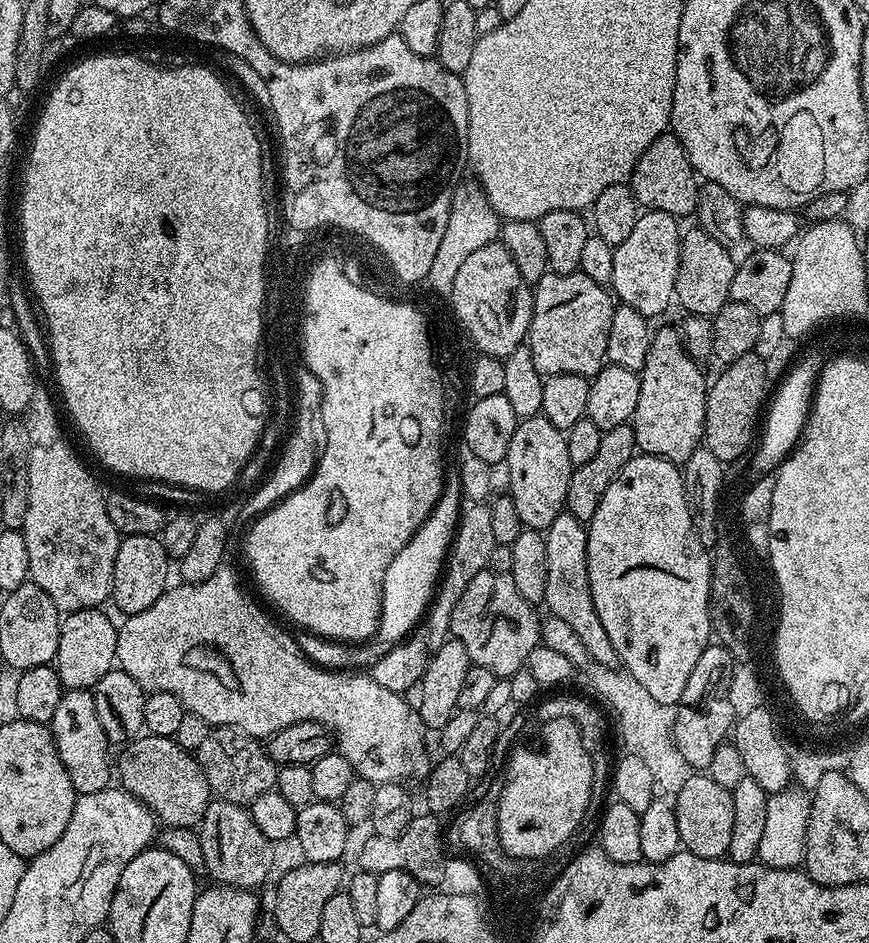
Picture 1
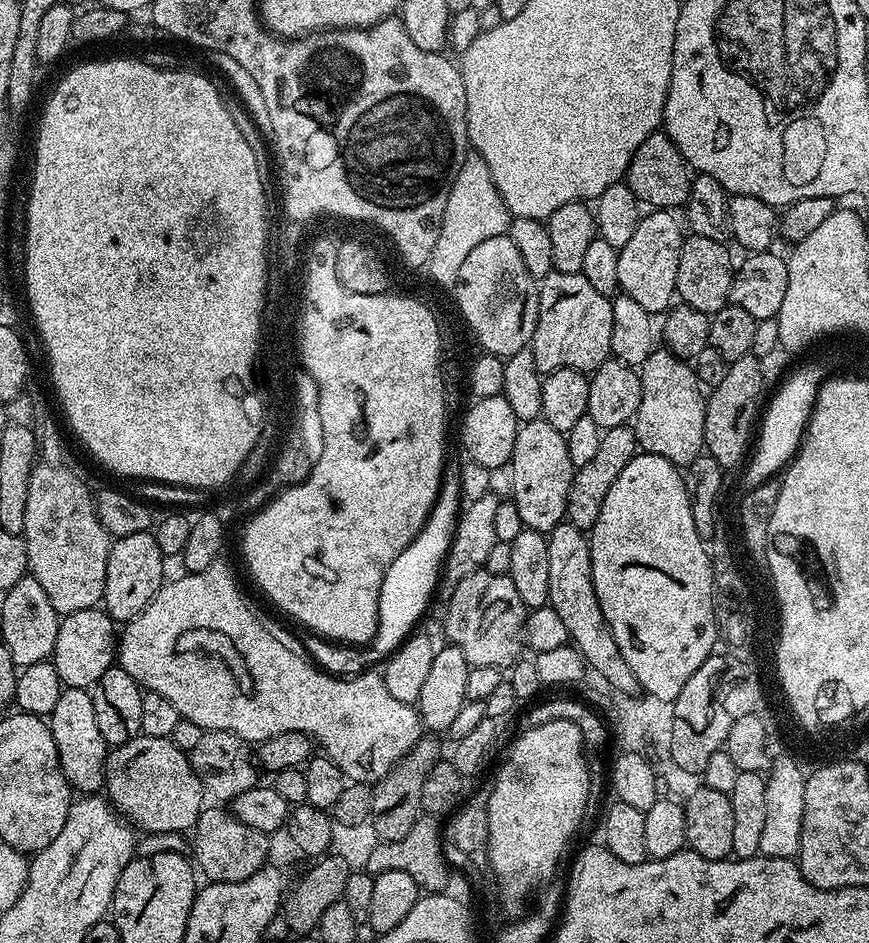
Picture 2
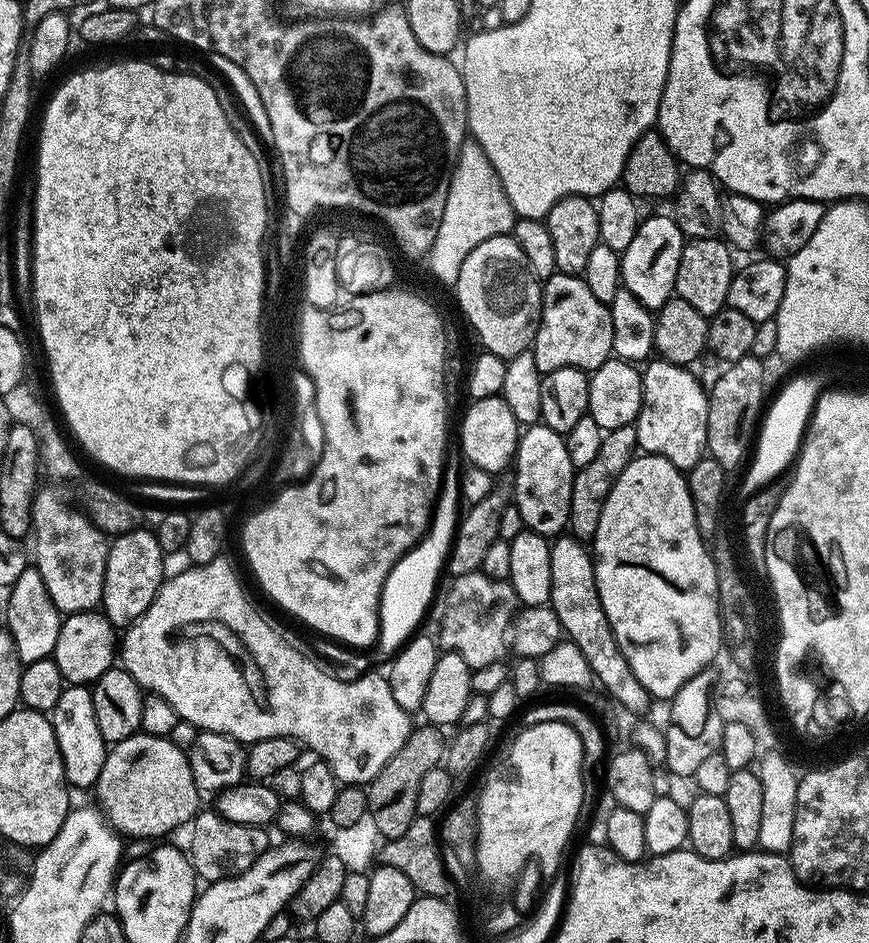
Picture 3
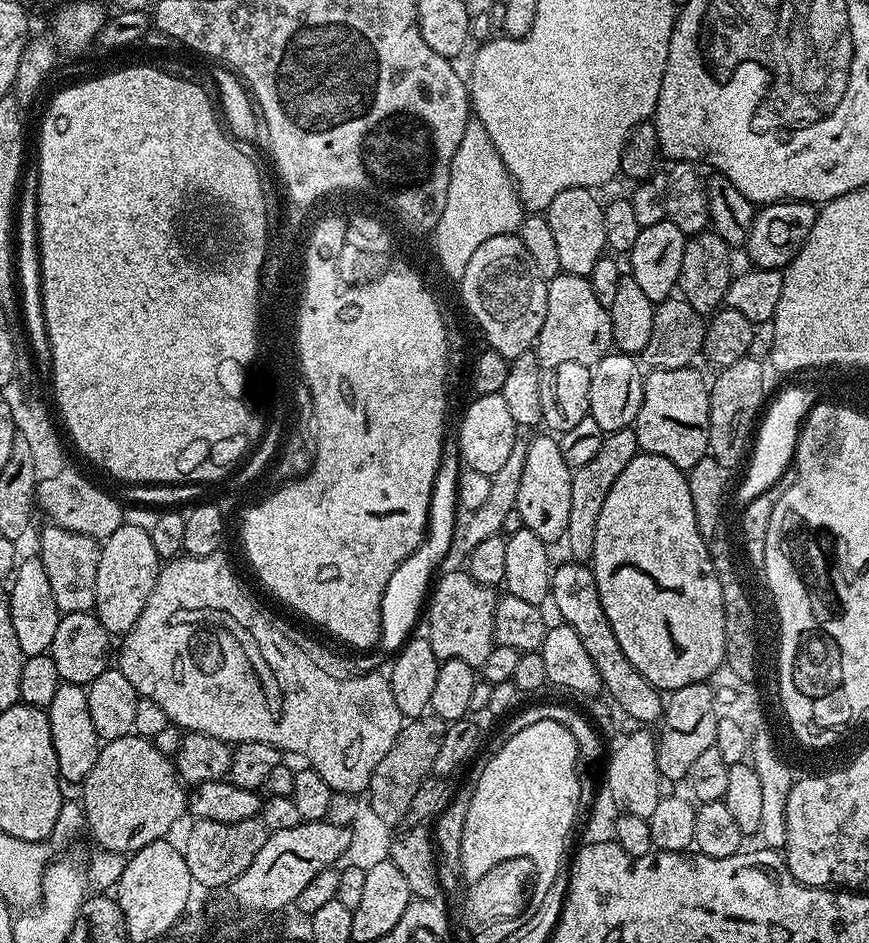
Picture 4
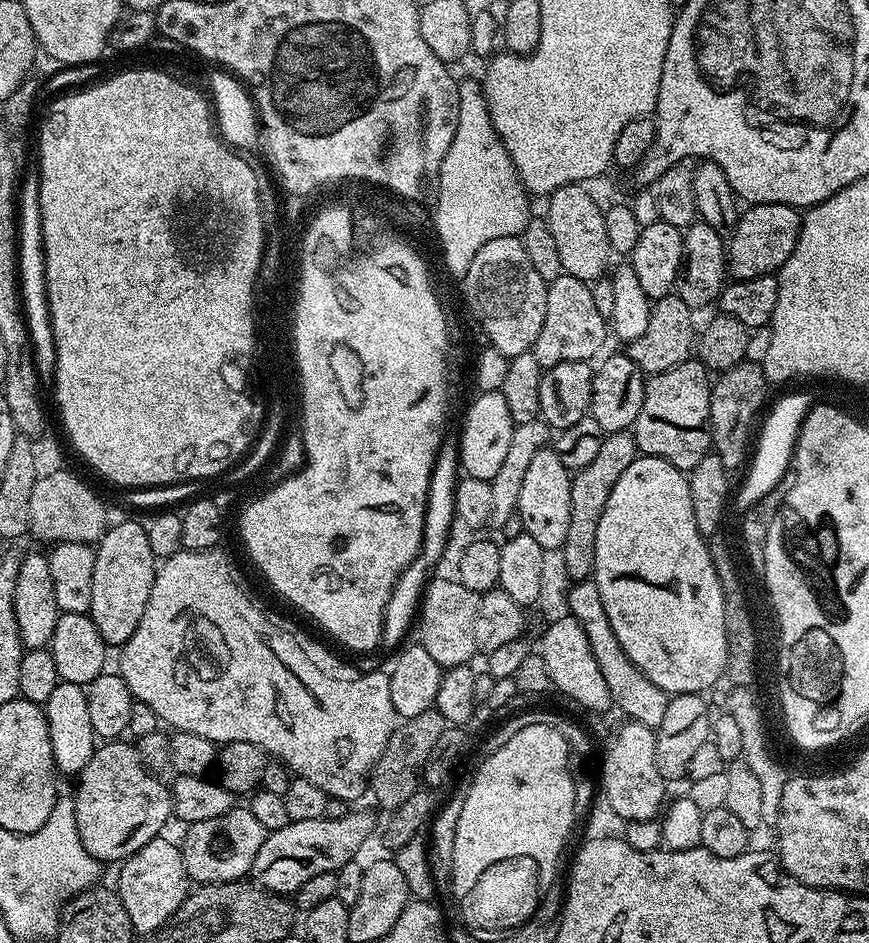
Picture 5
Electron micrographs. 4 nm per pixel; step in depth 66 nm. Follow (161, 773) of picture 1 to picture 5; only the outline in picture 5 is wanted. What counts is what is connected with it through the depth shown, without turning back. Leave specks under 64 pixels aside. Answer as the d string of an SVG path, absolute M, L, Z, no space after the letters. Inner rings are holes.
M123 739L101 743L75 781L78 838L82 838L82 846L90 855L101 862L127 860L146 842L157 839L174 816L169 785L148 771L135 743L124 743Z

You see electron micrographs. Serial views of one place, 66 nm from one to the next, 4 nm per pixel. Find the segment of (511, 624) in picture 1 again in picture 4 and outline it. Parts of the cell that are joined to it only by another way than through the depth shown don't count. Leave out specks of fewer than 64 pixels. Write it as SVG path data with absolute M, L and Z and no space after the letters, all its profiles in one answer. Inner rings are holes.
M466 570L448 572L439 580L440 577L426 600L426 639L440 661L461 660L474 669L483 669L486 658L490 658L494 647L492 635L497 593L474 582L474 578L470 578Z

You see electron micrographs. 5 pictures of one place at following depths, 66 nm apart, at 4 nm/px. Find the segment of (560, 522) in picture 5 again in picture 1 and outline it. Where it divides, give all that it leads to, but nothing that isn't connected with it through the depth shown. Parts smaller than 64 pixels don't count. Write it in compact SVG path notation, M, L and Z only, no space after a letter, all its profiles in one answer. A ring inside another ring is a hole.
M543 414L517 423L514 438L510 438L506 461L506 492L518 509L518 518L522 518L525 529L546 530L550 522L554 522L554 518L565 511L573 467L570 453L566 450L565 433L555 428Z

